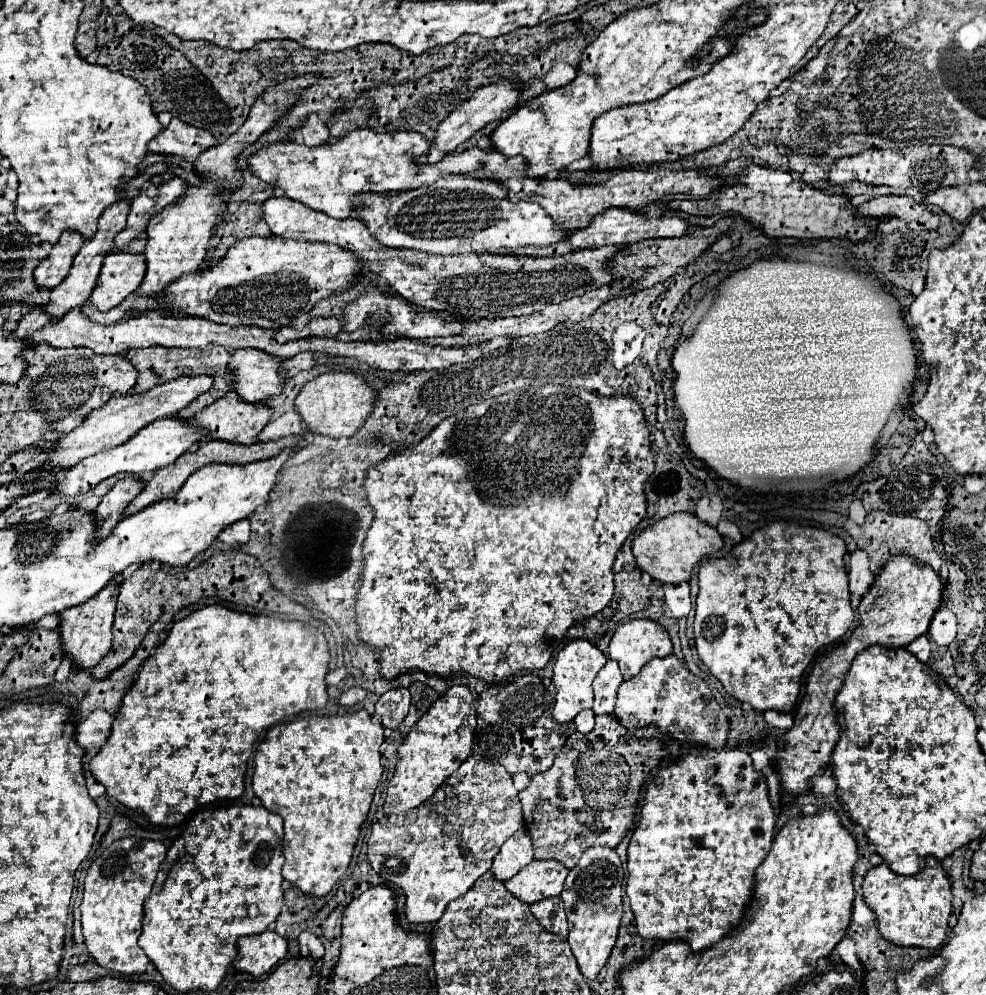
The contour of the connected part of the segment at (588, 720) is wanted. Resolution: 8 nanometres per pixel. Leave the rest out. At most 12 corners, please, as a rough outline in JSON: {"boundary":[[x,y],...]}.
{"boundary":[[582,710],[574,718],[576,730],[588,734],[594,728],[594,712]]}

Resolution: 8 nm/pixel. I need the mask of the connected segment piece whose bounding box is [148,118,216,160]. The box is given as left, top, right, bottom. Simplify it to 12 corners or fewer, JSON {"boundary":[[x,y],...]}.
{"boundary":[[174,120],[150,144],[150,152],[196,160],[216,138]]}

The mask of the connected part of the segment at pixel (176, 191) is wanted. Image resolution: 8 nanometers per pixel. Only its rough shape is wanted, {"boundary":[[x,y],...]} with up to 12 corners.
{"boundary":[[172,178],[158,186],[146,182],[136,198],[134,240],[150,218],[180,200],[190,184]]}

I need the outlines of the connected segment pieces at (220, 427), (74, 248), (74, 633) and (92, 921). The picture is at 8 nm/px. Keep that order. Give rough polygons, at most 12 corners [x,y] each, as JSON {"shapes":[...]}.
{"shapes":[[[234,390],[192,422],[208,438],[252,444],[272,420]],[[62,232],[48,258],[34,270],[40,288],[56,288],[68,276],[84,238]],[[118,584],[60,616],[64,656],[94,668],[112,648]],[[122,838],[88,868],[84,944],[118,974],[138,946],[166,846]]]}

